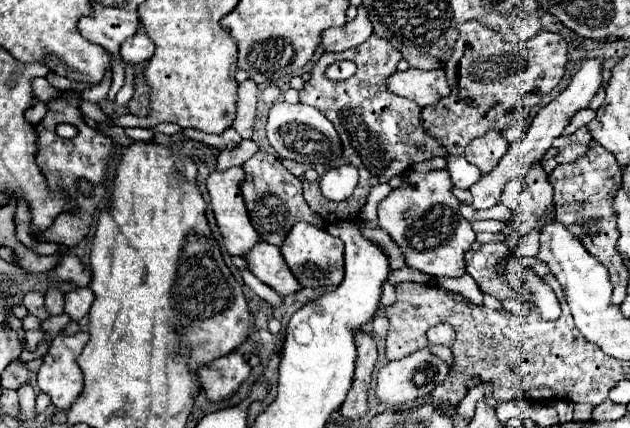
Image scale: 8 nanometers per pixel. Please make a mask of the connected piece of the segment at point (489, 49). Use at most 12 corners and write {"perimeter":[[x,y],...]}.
{"perimeter":[[477,20],[421,126],[447,154],[527,120],[565,74],[567,42],[523,44]]}

